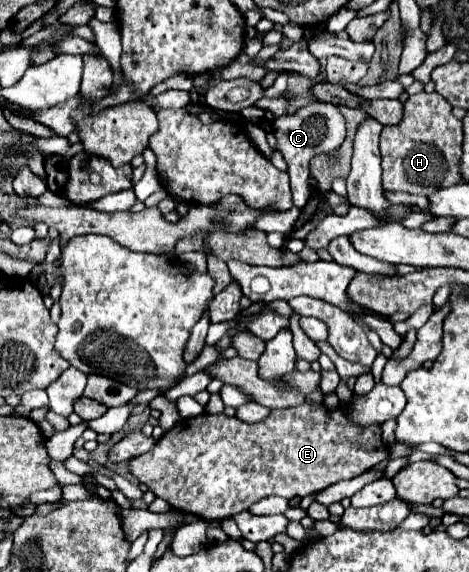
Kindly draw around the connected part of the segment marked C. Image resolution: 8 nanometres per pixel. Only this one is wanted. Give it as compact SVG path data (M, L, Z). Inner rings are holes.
M312 101L306 107L300 107L294 115L280 115L272 121L274 135L276 135L276 147L284 155L288 163L288 175L290 175L290 187L292 187L292 199L296 207L304 207L310 197L310 185L308 185L308 163L318 153L332 153L336 151L344 137L346 137L346 119L332 103Z

